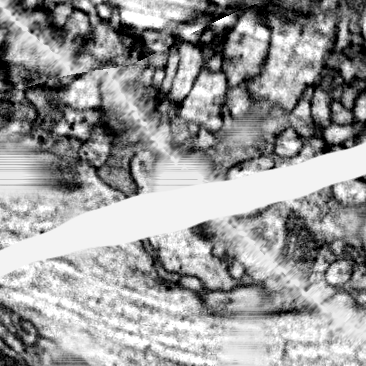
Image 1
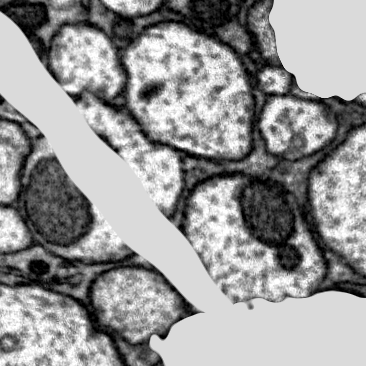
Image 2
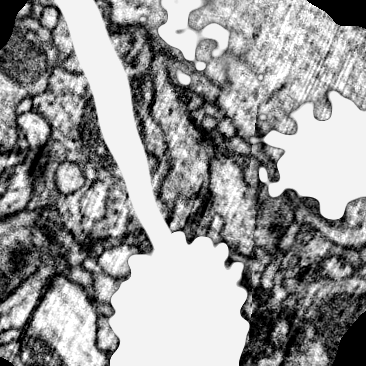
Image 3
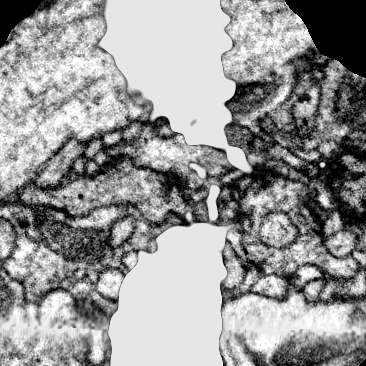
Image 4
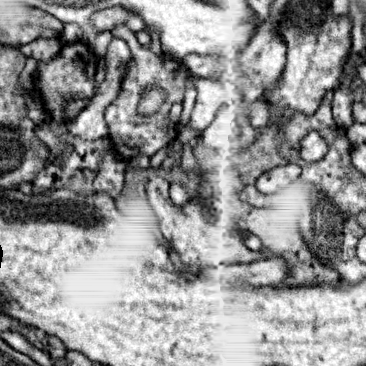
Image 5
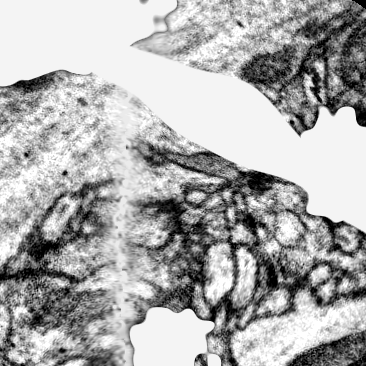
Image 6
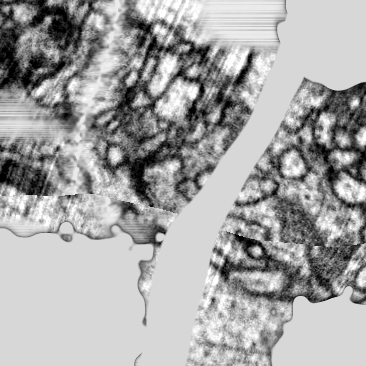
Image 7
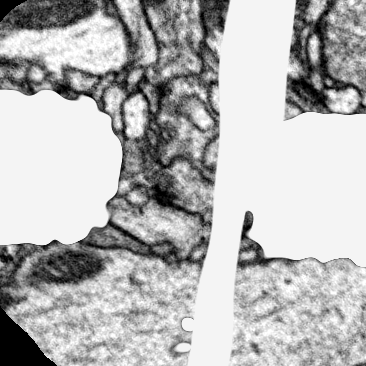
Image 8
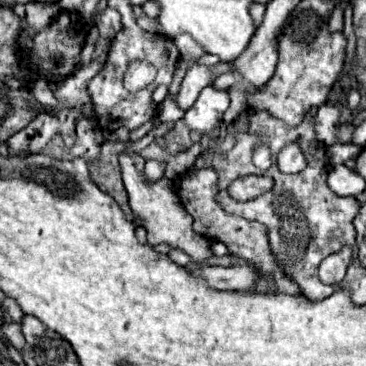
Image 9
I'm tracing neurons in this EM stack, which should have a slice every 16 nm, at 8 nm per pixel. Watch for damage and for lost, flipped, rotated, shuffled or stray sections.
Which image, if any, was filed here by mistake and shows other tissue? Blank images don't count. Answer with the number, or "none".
2

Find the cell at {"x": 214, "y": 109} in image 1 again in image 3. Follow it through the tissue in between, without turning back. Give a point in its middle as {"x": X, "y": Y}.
{"x": 120, "y": 260}

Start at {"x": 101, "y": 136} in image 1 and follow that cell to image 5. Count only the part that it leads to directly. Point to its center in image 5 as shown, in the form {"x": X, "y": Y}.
{"x": 109, "y": 180}

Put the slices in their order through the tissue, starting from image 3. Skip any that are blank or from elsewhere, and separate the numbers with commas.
3, 4, 8, 6, 9, 7, 5, 1

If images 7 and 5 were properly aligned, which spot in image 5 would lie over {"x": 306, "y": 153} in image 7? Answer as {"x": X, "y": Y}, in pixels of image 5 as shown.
{"x": 326, "y": 133}

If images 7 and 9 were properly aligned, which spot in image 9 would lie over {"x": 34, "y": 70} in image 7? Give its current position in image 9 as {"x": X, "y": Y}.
{"x": 55, "y": 70}

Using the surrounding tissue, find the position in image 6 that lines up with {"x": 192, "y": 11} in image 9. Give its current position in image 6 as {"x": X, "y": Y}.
{"x": 296, "y": 329}

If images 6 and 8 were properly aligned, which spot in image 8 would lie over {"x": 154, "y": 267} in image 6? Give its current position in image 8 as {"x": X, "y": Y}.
{"x": 189, "y": 141}

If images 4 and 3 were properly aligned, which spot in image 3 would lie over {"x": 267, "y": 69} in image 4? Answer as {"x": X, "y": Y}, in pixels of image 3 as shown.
{"x": 362, "y": 218}

